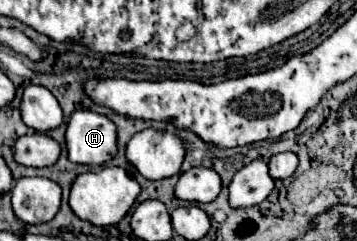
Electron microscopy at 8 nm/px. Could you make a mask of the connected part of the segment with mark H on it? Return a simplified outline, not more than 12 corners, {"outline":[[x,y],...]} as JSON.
{"outline":[[75,110],[65,142],[71,162],[101,166],[117,154],[117,126]]}

